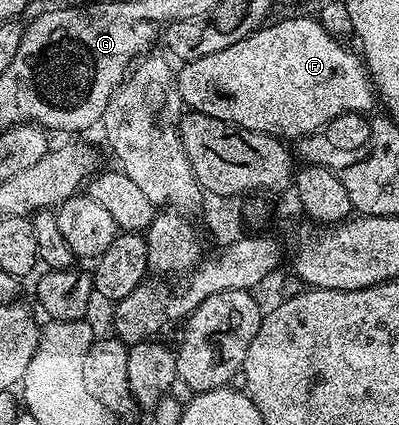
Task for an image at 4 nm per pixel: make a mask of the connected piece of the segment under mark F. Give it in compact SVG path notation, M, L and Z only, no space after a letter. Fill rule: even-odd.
M312 16L275 21L256 29L239 43L231 43L231 47L223 47L223 51L215 51L215 55L184 62L175 73L182 102L192 112L278 139L310 137L312 133L322 132L345 113L365 115L370 112L373 101L375 105L371 74L364 60L354 50L353 54L344 45L344 40L333 37Z

